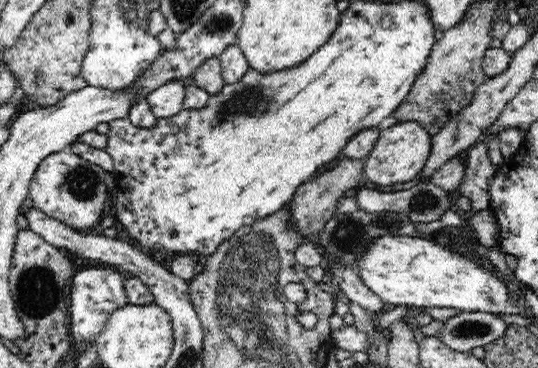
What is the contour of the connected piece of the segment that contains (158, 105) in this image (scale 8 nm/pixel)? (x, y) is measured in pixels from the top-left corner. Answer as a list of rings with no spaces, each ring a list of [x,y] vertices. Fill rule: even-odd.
[[[171,79],[147,94],[147,101],[155,117],[171,117],[181,112],[184,109],[186,88],[184,79]]]

